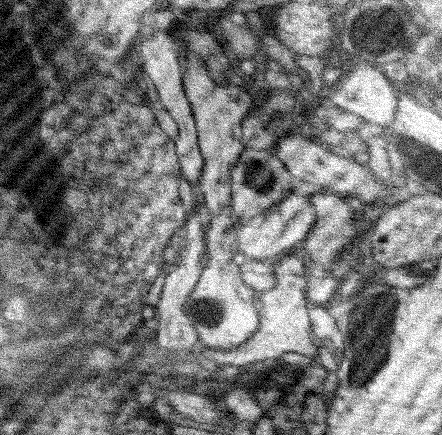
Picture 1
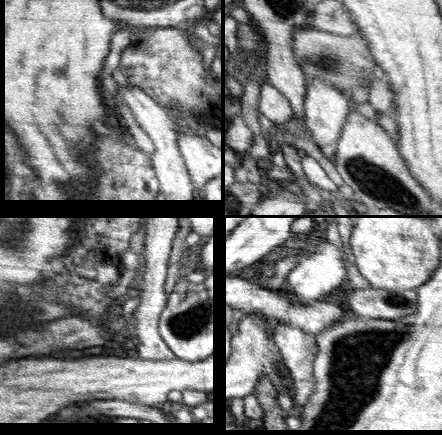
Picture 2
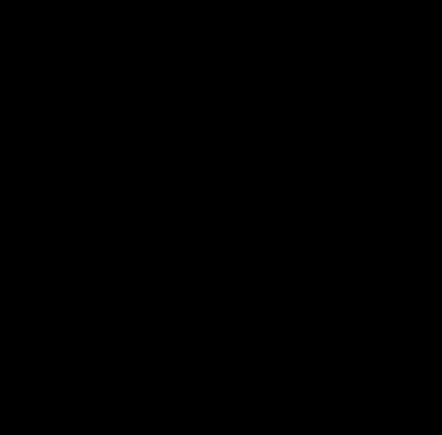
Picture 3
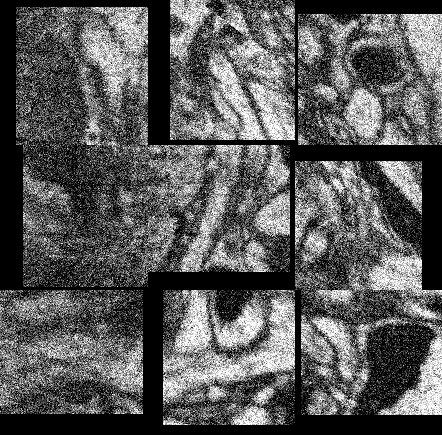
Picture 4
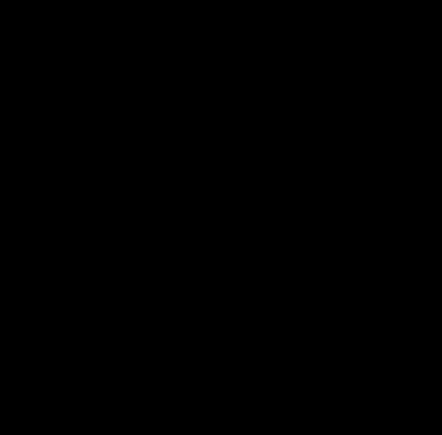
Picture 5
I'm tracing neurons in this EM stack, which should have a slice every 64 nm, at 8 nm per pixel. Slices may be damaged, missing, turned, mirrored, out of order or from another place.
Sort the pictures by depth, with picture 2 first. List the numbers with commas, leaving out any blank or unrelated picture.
2, 4, 1

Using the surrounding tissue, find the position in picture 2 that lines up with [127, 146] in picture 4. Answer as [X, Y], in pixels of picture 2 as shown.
[52, 170]

